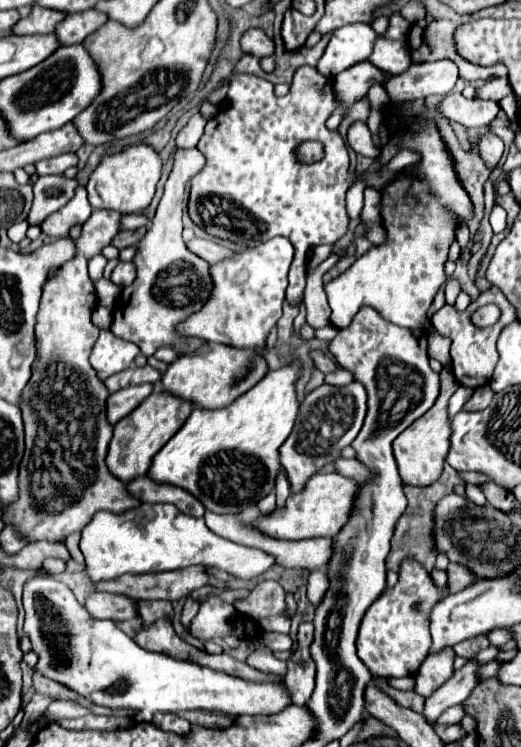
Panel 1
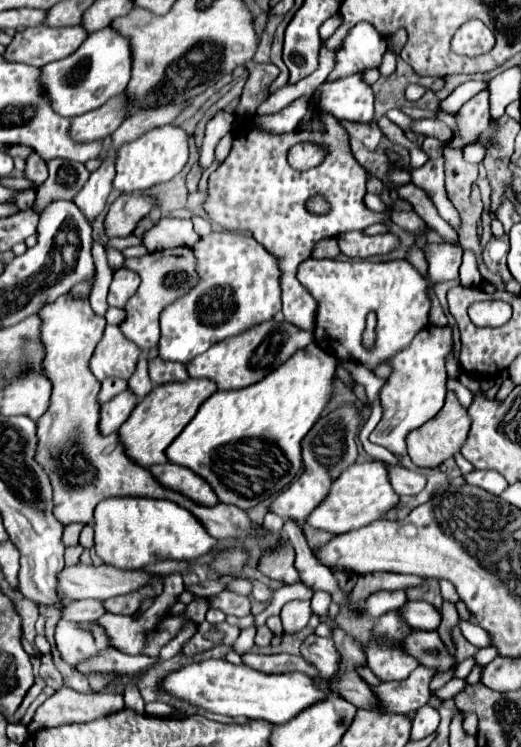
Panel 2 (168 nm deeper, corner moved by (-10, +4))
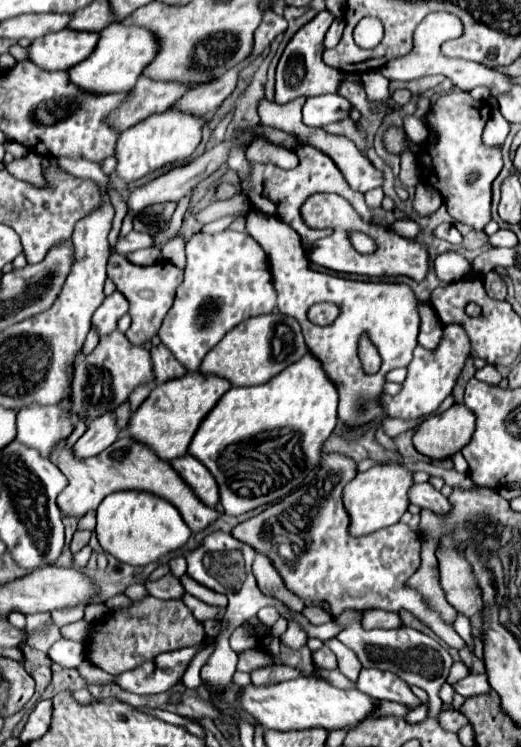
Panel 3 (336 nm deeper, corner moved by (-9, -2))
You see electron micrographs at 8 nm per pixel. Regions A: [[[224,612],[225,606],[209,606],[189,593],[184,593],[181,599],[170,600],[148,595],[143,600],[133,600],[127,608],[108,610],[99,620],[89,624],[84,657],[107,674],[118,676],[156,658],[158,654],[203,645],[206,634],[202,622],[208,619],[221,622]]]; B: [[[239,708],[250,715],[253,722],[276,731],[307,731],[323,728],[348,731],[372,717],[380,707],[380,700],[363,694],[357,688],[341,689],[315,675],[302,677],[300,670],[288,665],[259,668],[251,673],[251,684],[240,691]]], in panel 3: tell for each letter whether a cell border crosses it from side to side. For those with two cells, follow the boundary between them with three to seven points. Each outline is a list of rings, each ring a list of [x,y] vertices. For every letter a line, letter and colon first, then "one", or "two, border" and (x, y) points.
A: two, border (181, 599), (192, 615), (201, 622)
B: two, border (300, 676), (269, 685), (257, 686), (251, 684)

